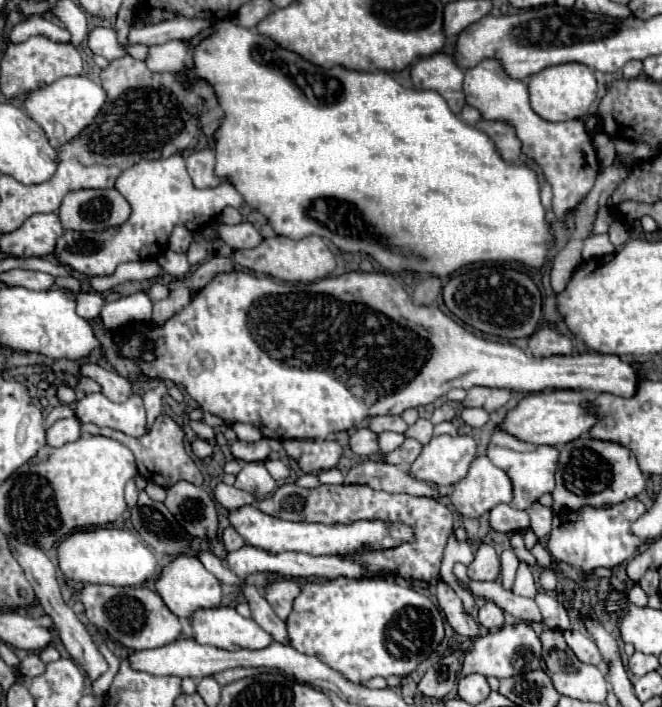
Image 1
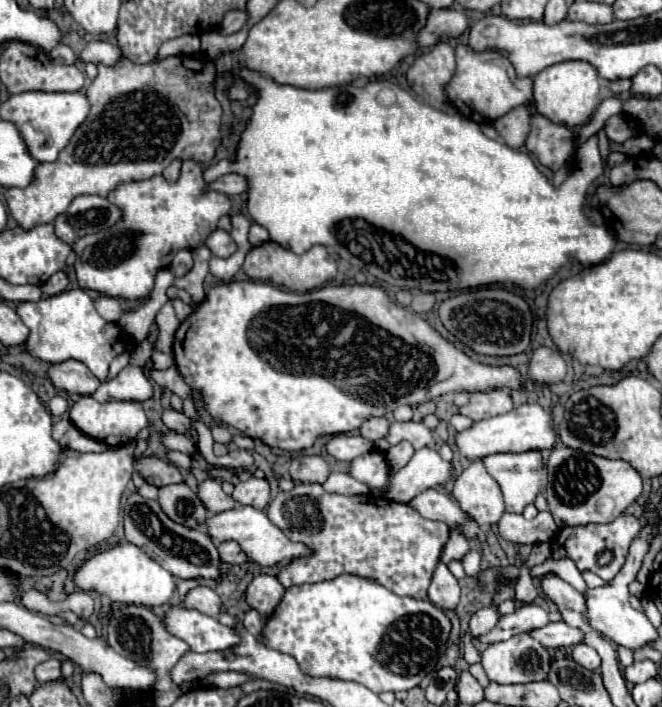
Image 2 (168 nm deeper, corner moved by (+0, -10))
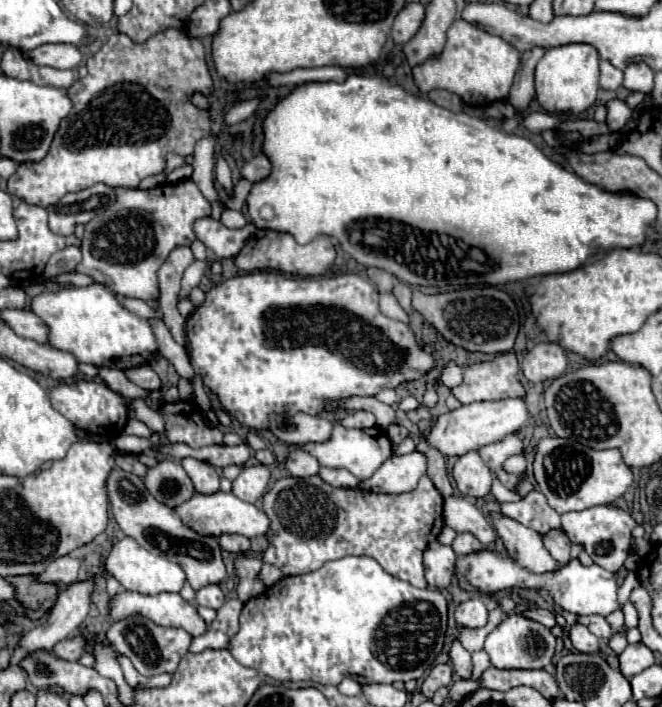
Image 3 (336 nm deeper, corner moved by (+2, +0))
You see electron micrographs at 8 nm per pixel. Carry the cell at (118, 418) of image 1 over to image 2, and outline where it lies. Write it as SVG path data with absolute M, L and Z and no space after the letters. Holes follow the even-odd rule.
M81 397L69 411L71 421L79 431L85 435L91 435L93 439L105 443L105 445L127 445L137 437L141 429L149 425L147 415L137 401L107 401L107 403L97 403L93 397Z

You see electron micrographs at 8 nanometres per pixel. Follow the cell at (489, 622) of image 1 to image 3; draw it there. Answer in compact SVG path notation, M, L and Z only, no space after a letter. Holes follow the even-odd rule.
M471 597L455 609L455 621L461 627L485 627L487 623L487 607L479 597Z

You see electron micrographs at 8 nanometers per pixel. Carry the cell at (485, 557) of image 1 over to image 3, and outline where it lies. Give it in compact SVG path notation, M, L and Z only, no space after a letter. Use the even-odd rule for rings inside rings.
M459 533L451 543L451 547L457 555L467 555L477 547L477 539L473 537L473 533Z

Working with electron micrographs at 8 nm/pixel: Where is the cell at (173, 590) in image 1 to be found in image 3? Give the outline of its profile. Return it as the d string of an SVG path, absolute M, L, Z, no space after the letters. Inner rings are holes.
M207 585L197 591L197 605L201 607L211 607L217 611L223 603L225 603L225 595L219 589L219 585Z

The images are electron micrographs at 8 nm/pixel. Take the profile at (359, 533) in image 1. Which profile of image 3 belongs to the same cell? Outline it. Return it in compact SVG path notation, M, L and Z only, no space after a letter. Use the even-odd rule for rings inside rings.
M217 491L211 495L195 493L189 501L185 501L185 505L177 505L177 509L173 509L173 511L195 533L209 535L209 537L219 537L223 533L239 533L245 537L257 537L257 535L265 535L269 529L269 519L261 509L257 509L253 503L241 501L233 493L223 493L223 491Z

